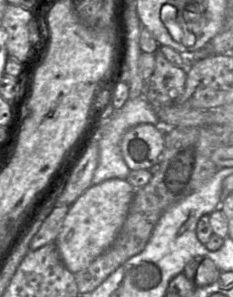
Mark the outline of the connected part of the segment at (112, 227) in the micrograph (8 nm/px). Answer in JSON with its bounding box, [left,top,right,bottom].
[55,179,136,274]

